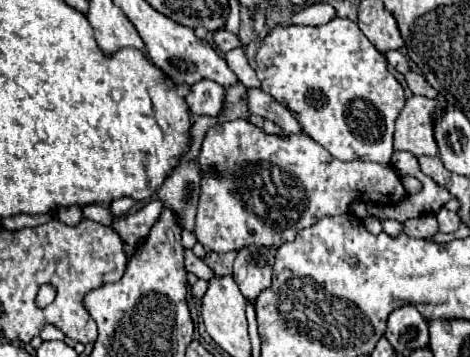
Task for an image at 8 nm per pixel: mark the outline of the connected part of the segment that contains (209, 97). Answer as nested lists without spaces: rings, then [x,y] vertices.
[[[201,80],[191,86],[187,104],[197,116],[219,116],[225,110],[225,88],[211,80]]]

